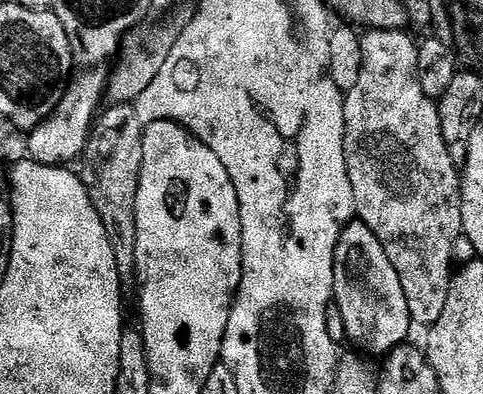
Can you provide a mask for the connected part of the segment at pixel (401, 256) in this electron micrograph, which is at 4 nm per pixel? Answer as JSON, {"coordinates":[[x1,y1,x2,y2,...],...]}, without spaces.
{"coordinates":[[373,28,365,31,360,37,362,42,362,74,358,78,358,86,350,90,344,97,344,117,346,118,346,130,344,131,344,149,346,150,346,170,350,174,350,186,354,186,354,202,356,203,356,216,370,230,374,230,374,238,382,242,386,250,386,258,398,270,398,282,402,282,402,294,406,294,406,306,410,306,410,318,413,325,431,326,442,318,442,310,446,310,446,294,450,294,450,282,454,275,454,257,452,247,454,242,464,231,462,226,462,202,460,201,461,169,450,158,450,150,446,138,442,138,442,122,437,101,431,100,426,94,422,94,422,82,418,82,418,44,408,37,407,31,378,30]]}

